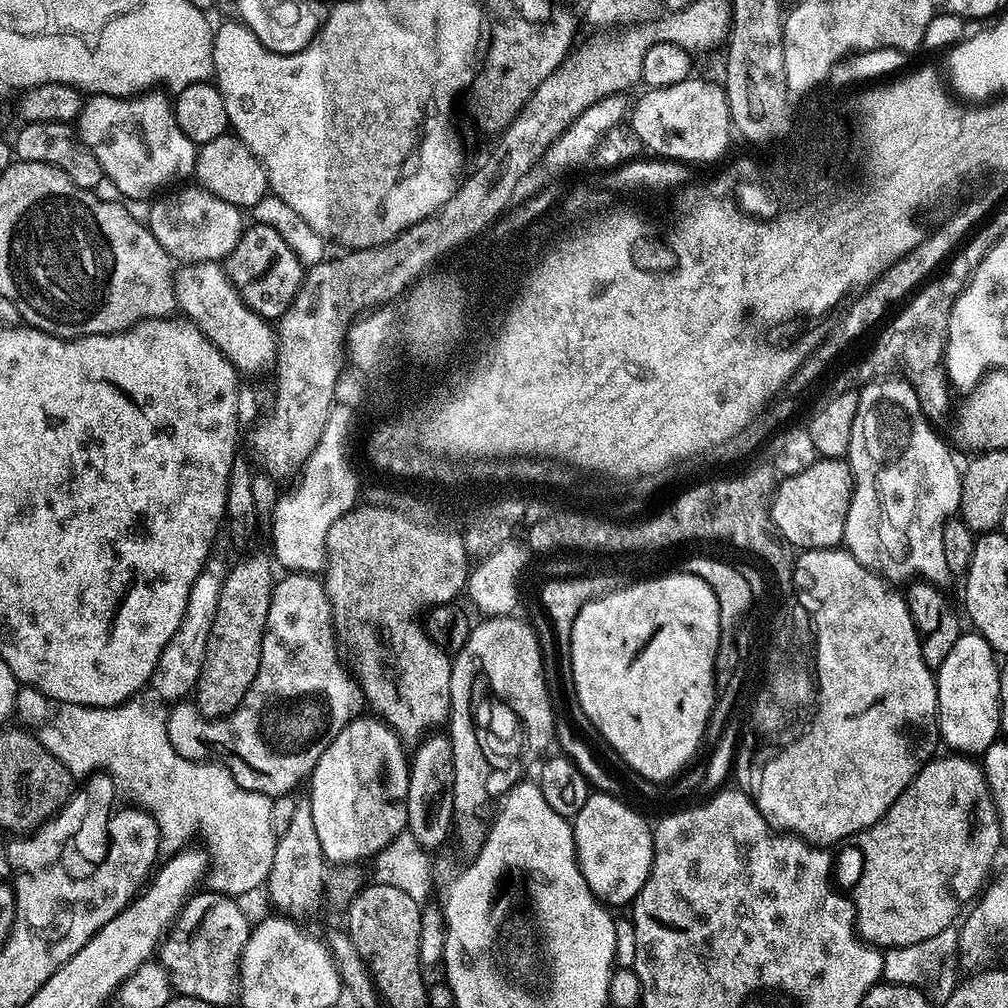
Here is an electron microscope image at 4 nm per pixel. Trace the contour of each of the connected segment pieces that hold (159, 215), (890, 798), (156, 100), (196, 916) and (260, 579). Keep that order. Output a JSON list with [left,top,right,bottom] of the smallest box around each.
[[146,186,246,265],[756,547,941,846],[80,90,197,200],[158,890,250,1006],[194,552,276,719]]

